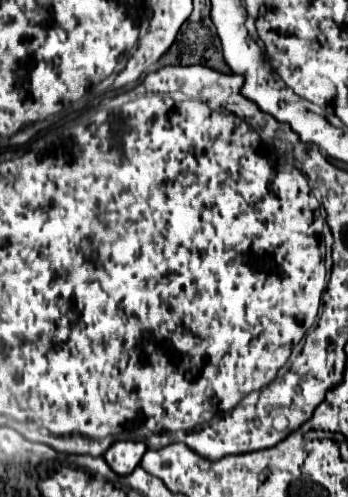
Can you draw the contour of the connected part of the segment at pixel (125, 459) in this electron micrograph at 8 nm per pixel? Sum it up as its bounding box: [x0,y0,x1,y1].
[104,440,146,476]

